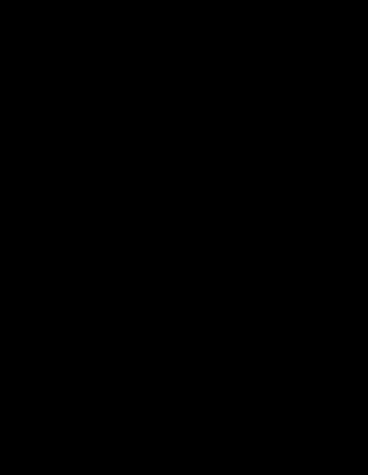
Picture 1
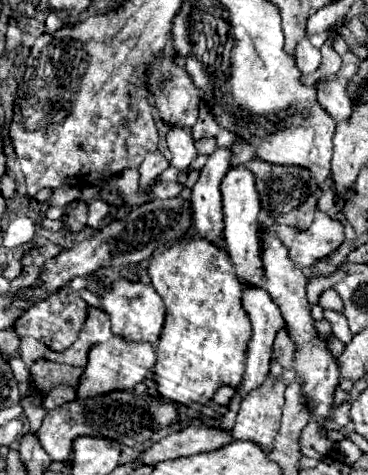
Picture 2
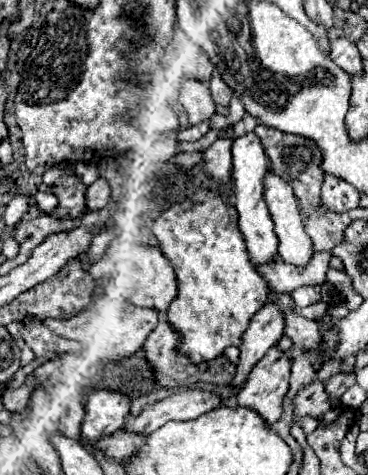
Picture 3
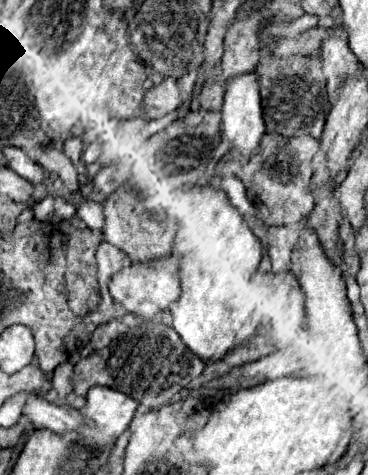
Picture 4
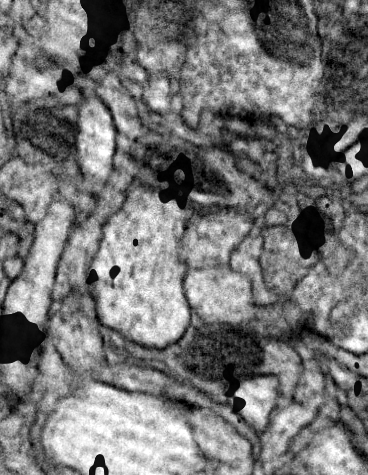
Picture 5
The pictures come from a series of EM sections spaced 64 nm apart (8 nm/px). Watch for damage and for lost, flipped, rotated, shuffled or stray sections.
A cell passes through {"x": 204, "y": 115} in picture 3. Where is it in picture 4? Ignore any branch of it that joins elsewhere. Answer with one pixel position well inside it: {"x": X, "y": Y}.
{"x": 159, "y": 101}

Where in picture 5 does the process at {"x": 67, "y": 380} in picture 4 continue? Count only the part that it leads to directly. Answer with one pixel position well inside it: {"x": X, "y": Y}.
{"x": 311, "y": 383}

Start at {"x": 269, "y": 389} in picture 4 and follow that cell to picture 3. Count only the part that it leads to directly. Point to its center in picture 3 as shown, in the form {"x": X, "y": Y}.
{"x": 204, "y": 471}

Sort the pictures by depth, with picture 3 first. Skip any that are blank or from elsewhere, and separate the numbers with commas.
3, 2, 5, 4

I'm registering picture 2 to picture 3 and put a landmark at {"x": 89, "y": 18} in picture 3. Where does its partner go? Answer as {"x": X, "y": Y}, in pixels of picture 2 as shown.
{"x": 80, "y": 44}

